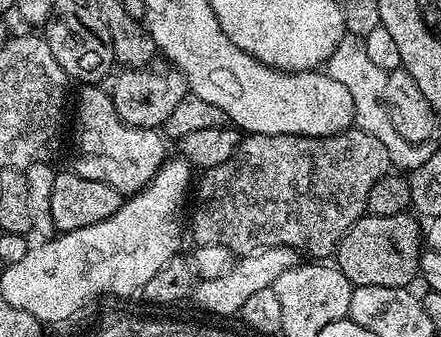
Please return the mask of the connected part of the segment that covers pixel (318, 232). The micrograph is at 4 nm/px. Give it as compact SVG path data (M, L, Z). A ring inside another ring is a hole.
M358 129L344 130L334 136L294 136L293 134L250 134L241 137L238 148L226 164L218 164L214 168L203 171L199 175L200 187L195 187L196 207L192 210L192 238L196 246L206 244L222 244L222 248L231 250L233 255L243 256L251 254L257 250L265 250L268 246L289 246L291 250L299 252L301 255L309 254L309 259L324 260L324 258L335 251L336 246L346 236L346 232L358 219L364 217L368 209L368 197L370 188L378 184L385 174L389 173L390 163L386 156L386 148L382 148L382 140L378 136L370 136L366 132Z

